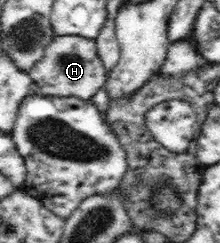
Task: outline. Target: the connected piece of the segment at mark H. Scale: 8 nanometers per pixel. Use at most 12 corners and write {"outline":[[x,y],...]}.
{"outline":[[60,35],[28,71],[32,93],[92,99],[107,79],[95,39]]}

